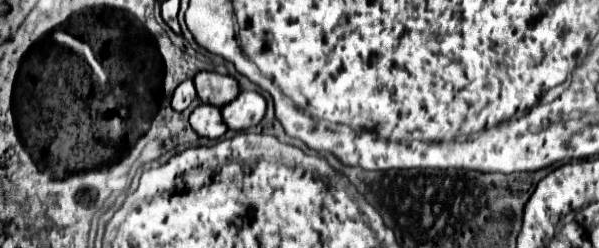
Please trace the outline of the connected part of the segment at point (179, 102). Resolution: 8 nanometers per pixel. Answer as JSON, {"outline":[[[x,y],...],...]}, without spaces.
{"outline":[[[183,81],[183,83],[175,89],[175,93],[173,93],[173,97],[171,97],[171,105],[173,105],[175,111],[185,111],[195,97],[197,97],[197,93],[195,93],[193,81]]]}

